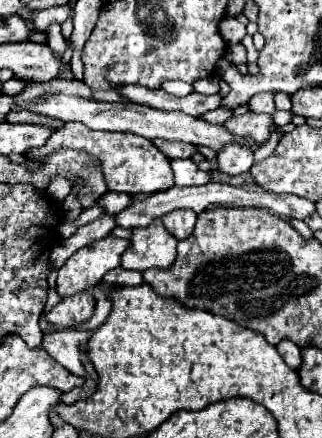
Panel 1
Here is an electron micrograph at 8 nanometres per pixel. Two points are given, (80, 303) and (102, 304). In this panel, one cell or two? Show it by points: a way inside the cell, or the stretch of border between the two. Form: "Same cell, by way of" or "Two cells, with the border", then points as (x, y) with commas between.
Two cells, with the border (77, 326), (88, 321), (88, 319), (92, 316), (92, 313), (94, 312), (96, 306), (96, 298), (93, 296), (92, 289)

